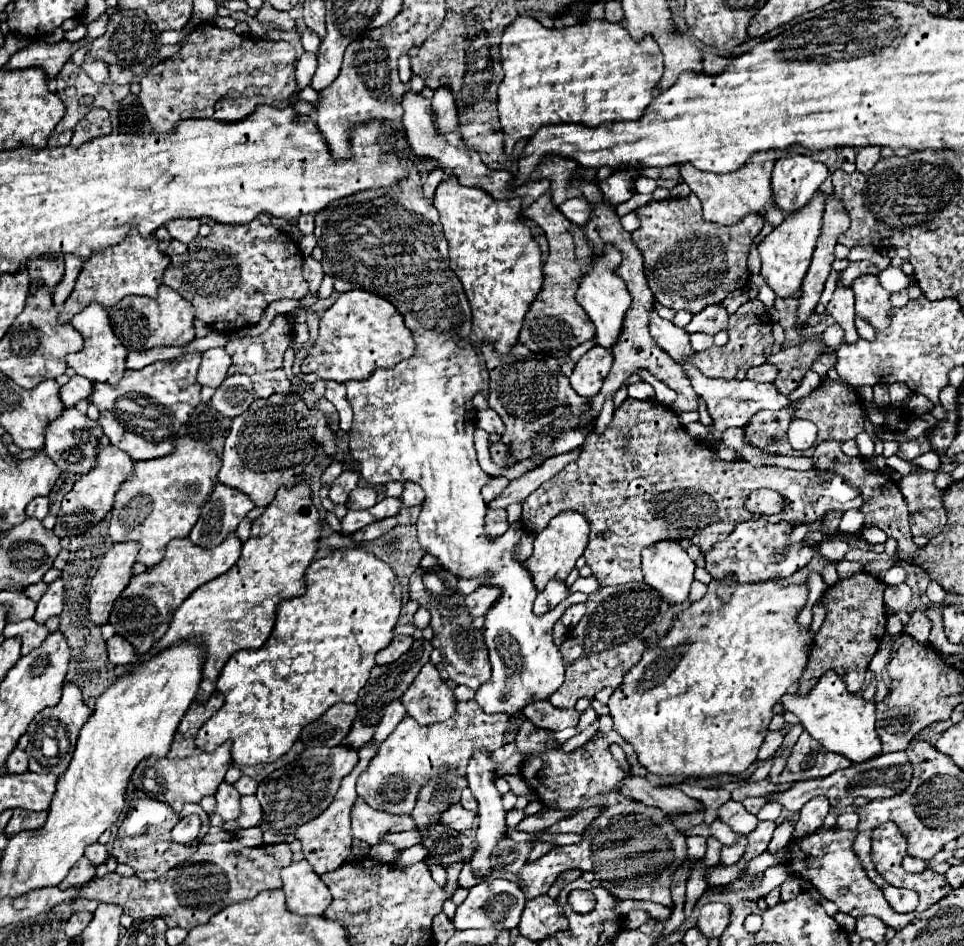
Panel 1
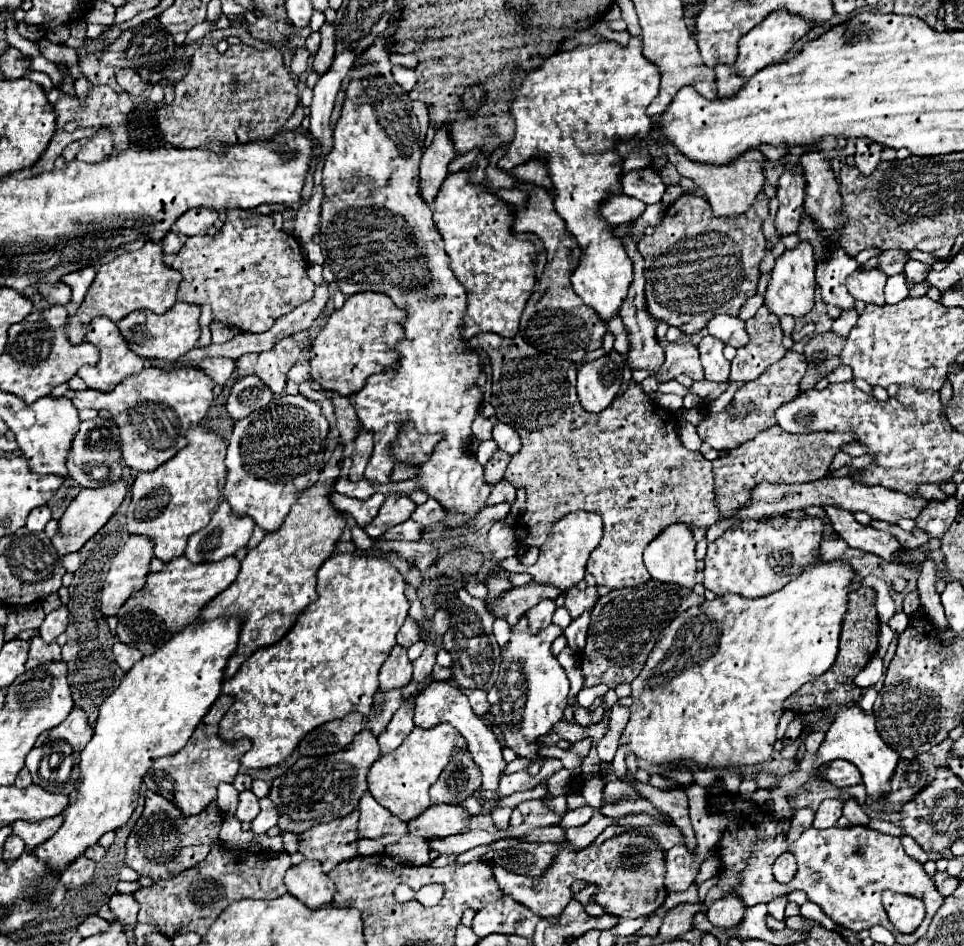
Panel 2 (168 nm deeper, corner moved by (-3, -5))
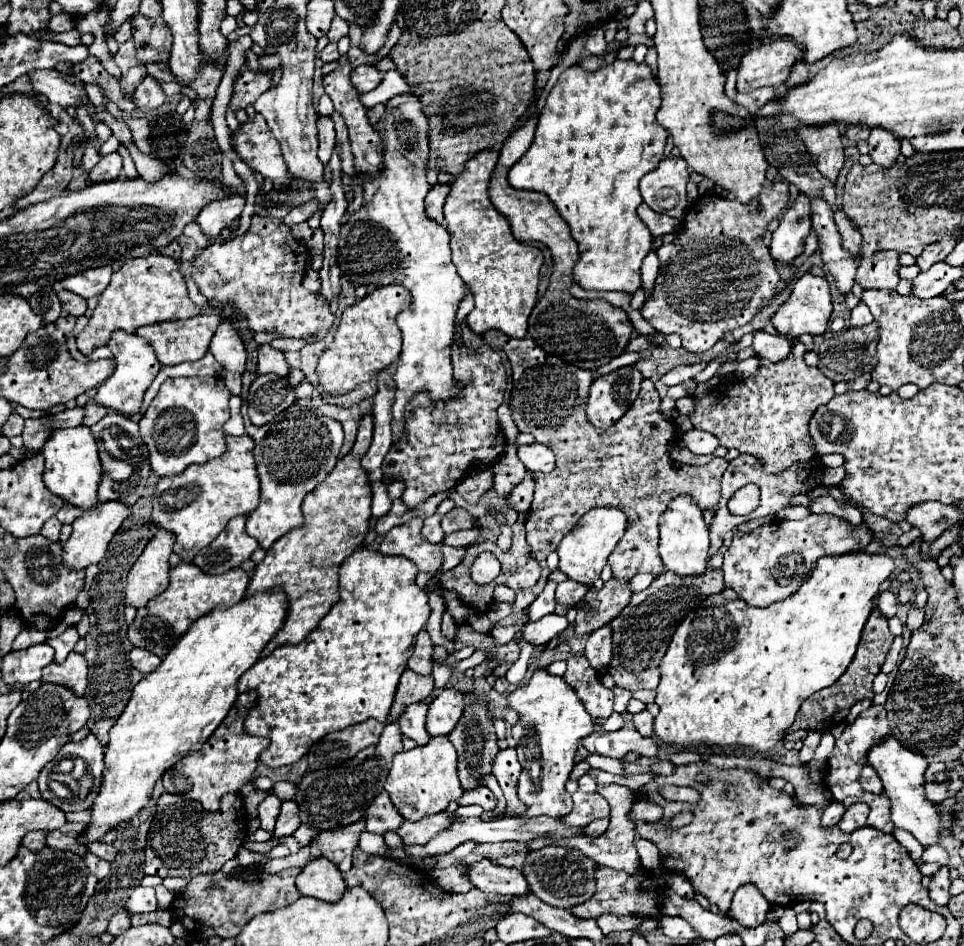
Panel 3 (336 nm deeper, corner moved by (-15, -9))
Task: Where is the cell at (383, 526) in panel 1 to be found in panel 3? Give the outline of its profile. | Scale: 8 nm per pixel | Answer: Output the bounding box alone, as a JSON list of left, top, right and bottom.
[423,514,443,544]

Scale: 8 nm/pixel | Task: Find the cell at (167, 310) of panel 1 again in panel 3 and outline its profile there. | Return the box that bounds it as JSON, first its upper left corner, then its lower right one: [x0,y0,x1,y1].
[137,314,221,366]

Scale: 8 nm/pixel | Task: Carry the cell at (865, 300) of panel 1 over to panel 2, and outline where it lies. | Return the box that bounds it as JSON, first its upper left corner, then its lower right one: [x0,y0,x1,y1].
[847,268,887,306]

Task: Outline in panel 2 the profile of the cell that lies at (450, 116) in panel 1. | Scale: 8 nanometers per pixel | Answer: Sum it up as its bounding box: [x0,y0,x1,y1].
[421,126,455,204]

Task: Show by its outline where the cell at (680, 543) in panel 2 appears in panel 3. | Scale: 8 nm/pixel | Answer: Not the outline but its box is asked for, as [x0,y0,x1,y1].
[659,496,709,576]

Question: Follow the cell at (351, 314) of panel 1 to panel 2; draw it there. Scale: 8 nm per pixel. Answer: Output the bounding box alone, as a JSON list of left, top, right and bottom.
[309,292,407,396]

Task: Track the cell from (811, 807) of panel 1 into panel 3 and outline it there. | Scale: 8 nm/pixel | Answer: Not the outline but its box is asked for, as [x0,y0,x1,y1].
[839,804,869,832]

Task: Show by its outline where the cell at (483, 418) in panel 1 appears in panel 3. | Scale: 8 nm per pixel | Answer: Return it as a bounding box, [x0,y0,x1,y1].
[517,444,555,472]

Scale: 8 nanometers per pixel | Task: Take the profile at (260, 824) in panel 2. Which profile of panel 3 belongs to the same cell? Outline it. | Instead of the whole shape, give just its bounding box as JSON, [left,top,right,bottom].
[273,800,301,838]

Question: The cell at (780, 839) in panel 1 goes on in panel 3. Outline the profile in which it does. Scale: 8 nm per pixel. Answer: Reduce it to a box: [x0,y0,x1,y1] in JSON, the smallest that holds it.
[821,802,847,826]

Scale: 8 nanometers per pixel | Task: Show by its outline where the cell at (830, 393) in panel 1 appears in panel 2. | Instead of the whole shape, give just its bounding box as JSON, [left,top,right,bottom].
[713,424,855,514]

